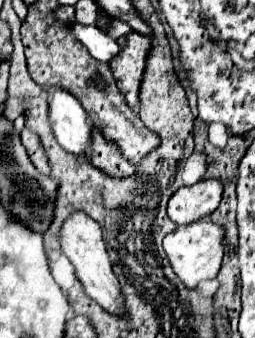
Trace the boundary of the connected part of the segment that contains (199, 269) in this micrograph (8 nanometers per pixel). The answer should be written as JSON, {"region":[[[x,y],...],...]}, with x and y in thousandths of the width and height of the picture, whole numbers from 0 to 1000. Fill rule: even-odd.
{"region":[[[784,648],[745,666],[698,666],[667,695],[643,701],[643,743],[714,837],[729,849],[769,849],[784,831],[839,825],[863,802],[878,754],[878,672],[831,660],[824,648]]]}

